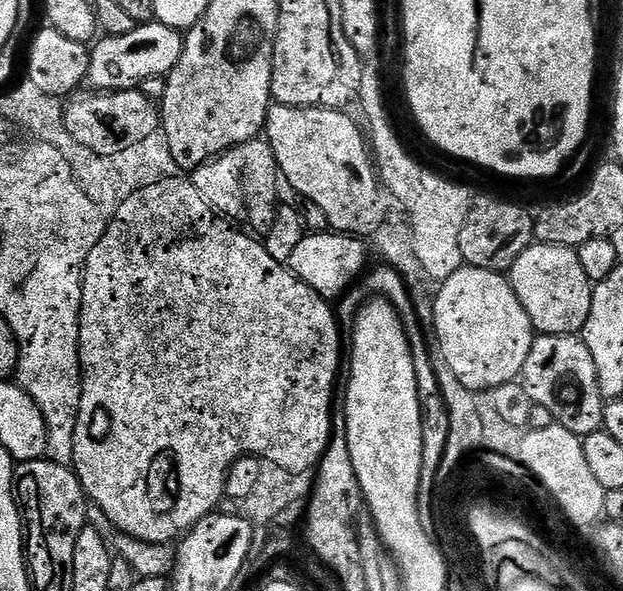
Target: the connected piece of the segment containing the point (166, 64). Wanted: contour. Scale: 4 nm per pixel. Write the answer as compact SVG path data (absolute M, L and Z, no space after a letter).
M155 21L135 26L128 35L103 36L91 48L87 84L97 92L141 88L148 79L173 72L183 53L183 43L184 37L179 30Z

